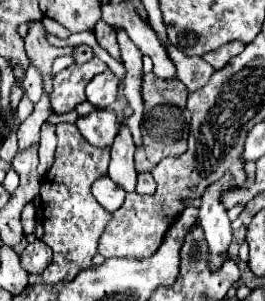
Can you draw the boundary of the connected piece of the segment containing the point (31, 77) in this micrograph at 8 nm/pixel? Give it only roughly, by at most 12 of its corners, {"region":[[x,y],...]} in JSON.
{"region":[[28,65],[24,91],[32,103],[42,97],[40,71]]}

